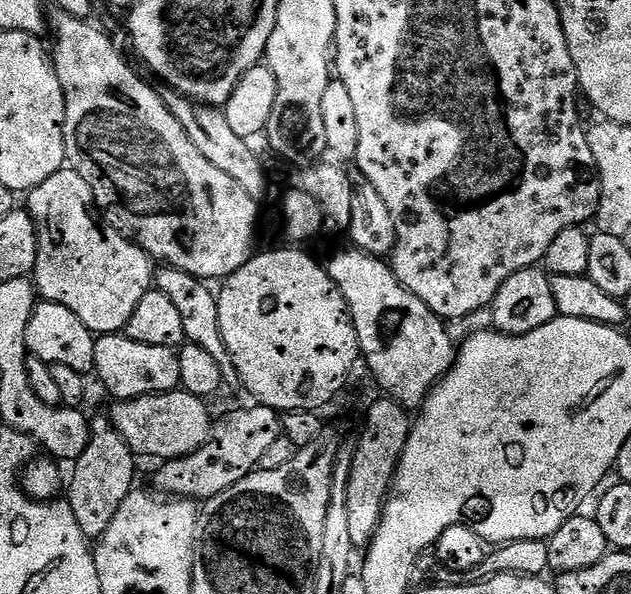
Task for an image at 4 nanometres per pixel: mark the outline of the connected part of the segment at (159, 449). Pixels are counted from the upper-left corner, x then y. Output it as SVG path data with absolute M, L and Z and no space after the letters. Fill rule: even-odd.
M176 389L160 395L118 400L109 411L109 418L136 456L148 455L154 461L166 461L185 457L207 444L213 426L213 415L207 412L207 405L195 395Z

